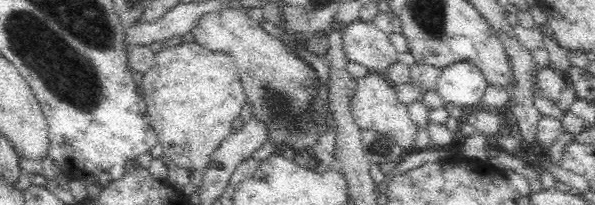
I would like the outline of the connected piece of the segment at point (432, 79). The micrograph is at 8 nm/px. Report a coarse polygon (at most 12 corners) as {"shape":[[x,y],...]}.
{"shape":[[410,67],[410,82],[393,86],[403,106],[437,88],[441,68]]}

